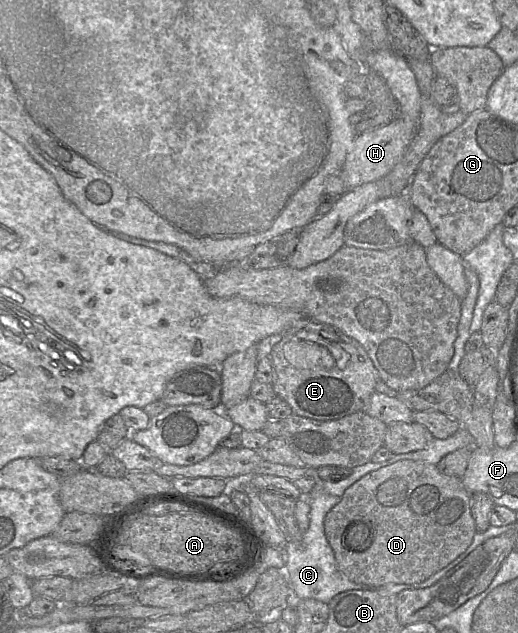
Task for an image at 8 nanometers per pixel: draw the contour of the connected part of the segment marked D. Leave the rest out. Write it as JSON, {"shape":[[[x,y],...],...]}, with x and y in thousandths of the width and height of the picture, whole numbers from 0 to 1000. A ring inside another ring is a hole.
{"shape":[[[772,727],[703,750],[662,779],[656,791],[625,818],[625,842],[645,872],[654,902],[674,916],[712,929],[732,929],[751,921],[799,923],[822,916],[900,872],[919,840],[917,821],[909,810],[909,780],[898,773],[890,755],[849,747],[844,735],[797,727]]]}

